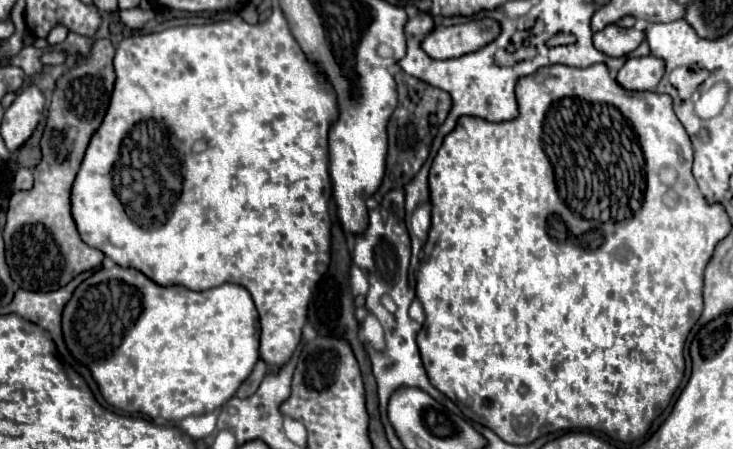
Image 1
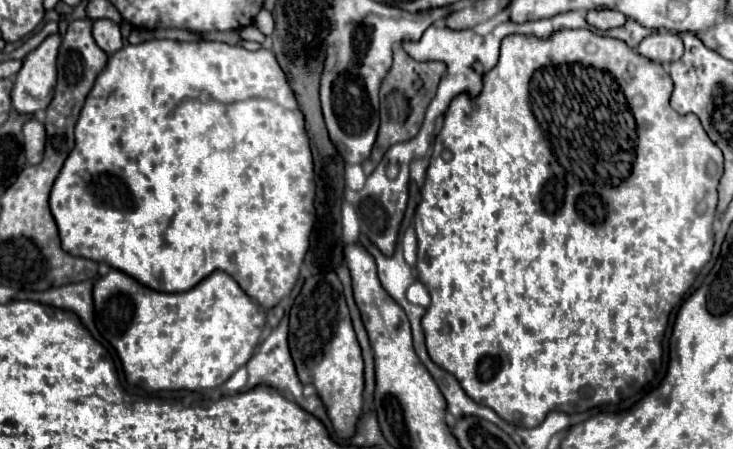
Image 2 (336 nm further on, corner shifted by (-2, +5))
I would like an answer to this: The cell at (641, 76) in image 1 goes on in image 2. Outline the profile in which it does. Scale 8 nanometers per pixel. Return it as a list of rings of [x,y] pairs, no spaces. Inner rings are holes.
[[[654,32],[640,42],[636,52],[650,58],[650,60],[660,62],[660,64],[670,64],[682,56],[684,44],[682,44],[682,38],[678,34]]]

